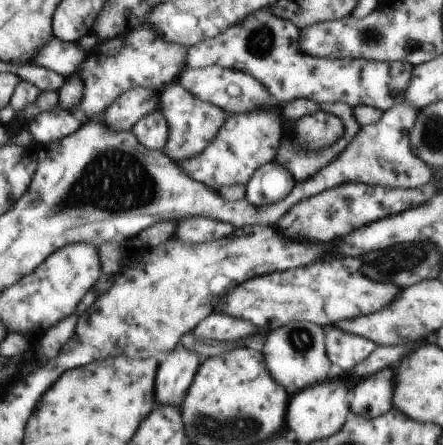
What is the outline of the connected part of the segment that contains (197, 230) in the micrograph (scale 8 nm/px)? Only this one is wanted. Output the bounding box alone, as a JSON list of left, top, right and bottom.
[176,217,234,243]

